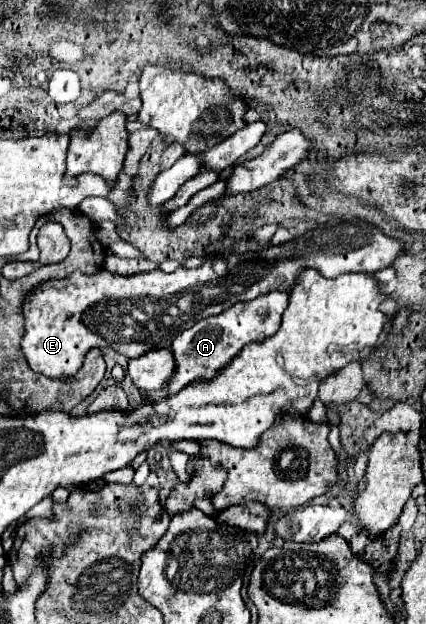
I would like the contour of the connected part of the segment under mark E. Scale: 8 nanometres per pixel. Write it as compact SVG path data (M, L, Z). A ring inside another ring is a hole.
M344 215L344 217L332 217L328 219L328 225L320 225L312 231L308 231L302 237L296 237L294 241L268 247L264 251L244 255L212 255L202 267L198 269L176 269L174 273L164 271L148 271L148 273L134 273L134 275L118 275L110 273L108 269L100 269L96 275L84 275L80 271L74 271L70 277L64 279L48 279L42 281L38 287L34 287L22 303L24 311L24 337L21 341L21 350L30 368L36 373L60 379L60 377L72 377L80 371L84 355L94 347L112 347L118 353L126 357L140 357L150 349L162 349L170 347L172 339L192 323L218 315L220 311L232 307L238 301L250 301L262 293L270 291L288 291L294 287L298 273L304 267L318 269L324 277L338 277L342 273L376 273L380 269L386 269L394 263L398 255L402 255L404 243L400 239L392 239L384 235L382 229L376 225Z

